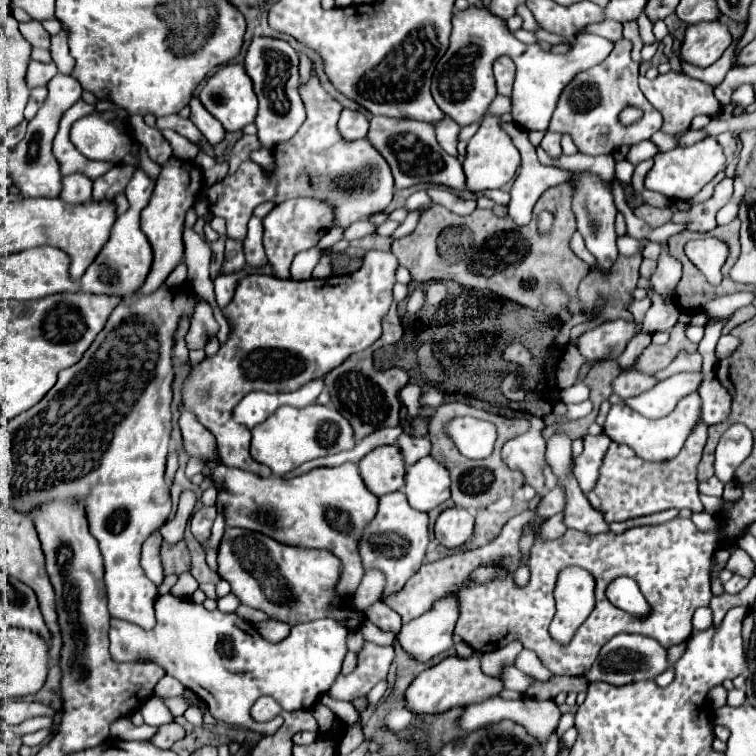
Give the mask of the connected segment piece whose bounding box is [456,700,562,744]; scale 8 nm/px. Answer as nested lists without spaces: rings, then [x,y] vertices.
[[[486,700],[482,704],[476,706],[468,706],[464,710],[464,714],[458,718],[458,728],[464,734],[476,732],[478,728],[486,728],[490,724],[496,724],[498,720],[514,720],[516,724],[522,724],[526,728],[526,732],[530,732],[530,736],[534,736],[534,740],[538,740],[540,744],[544,744],[558,728],[558,722],[562,718],[562,712],[558,710],[558,706],[554,702],[538,702],[538,700]]]

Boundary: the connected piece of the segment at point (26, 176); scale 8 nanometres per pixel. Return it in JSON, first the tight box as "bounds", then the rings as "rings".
{"bounds":[8,74,82,198],"rings":[[[56,74],[48,82],[48,96],[44,100],[44,104],[40,106],[38,114],[28,122],[28,132],[26,132],[24,140],[8,156],[8,162],[10,162],[8,172],[24,196],[32,196],[32,198],[56,198],[58,196],[62,176],[58,170],[58,162],[52,156],[52,140],[58,132],[58,120],[60,120],[62,112],[70,108],[81,97],[82,86],[72,76]]]}

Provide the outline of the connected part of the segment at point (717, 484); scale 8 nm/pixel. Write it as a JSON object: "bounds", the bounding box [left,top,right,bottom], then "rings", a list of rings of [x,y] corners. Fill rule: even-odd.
{"bounds":[698,476,724,496],"rings":[[[712,476],[710,480],[704,480],[704,482],[700,482],[698,484],[698,488],[700,488],[700,492],[702,494],[708,494],[708,496],[722,496],[722,490],[724,490],[724,484],[716,478],[716,476]]]}

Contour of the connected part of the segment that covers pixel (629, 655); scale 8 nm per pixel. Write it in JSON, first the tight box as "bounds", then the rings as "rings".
{"bounds":[586,634,668,686],"rings":[[[618,634],[608,644],[604,644],[592,670],[586,676],[590,682],[604,680],[608,684],[622,686],[622,684],[630,684],[630,682],[638,682],[638,680],[656,678],[666,668],[668,668],[666,648],[662,648],[656,640],[646,638],[646,636],[638,636],[638,634]]]}

